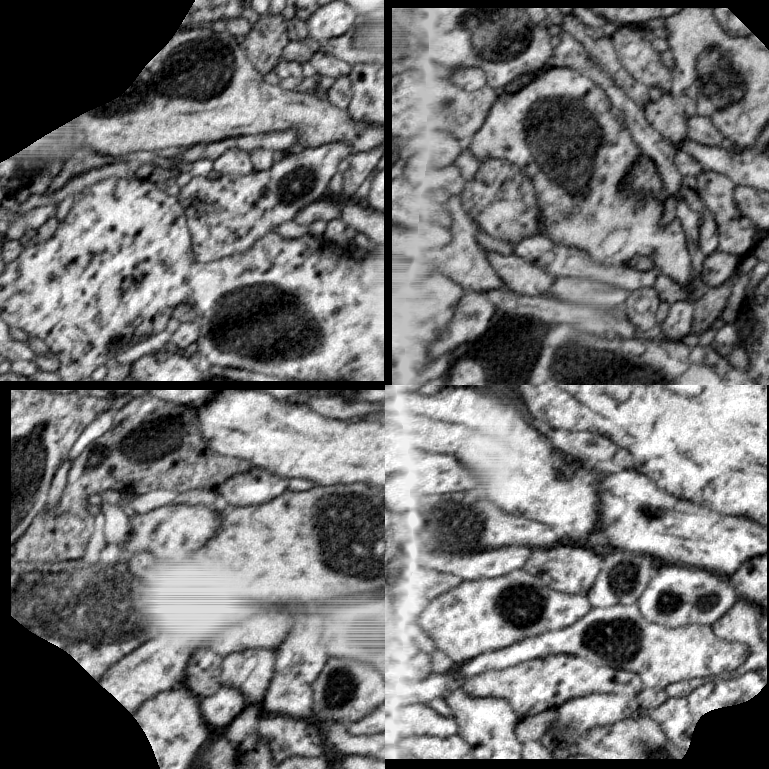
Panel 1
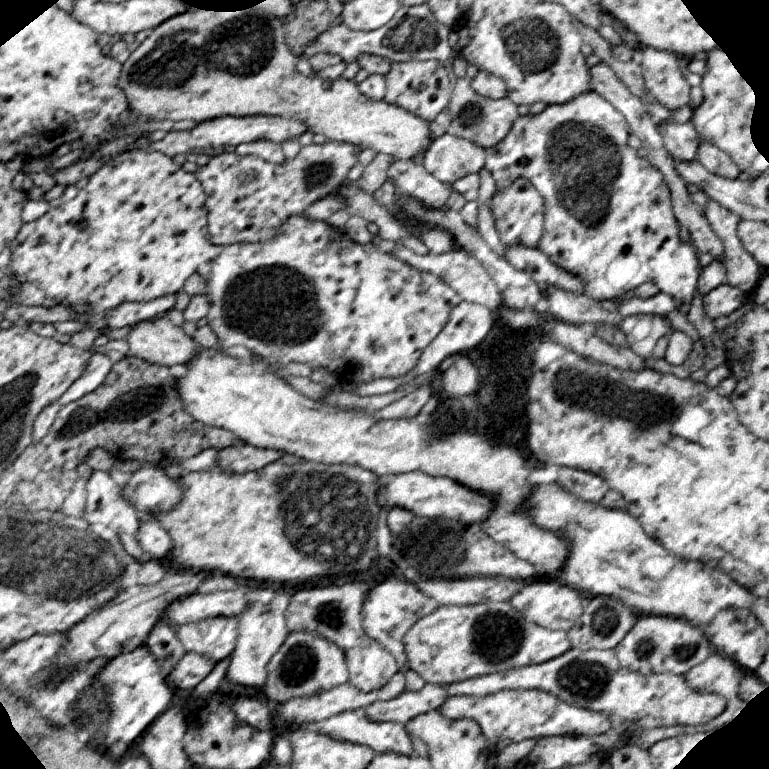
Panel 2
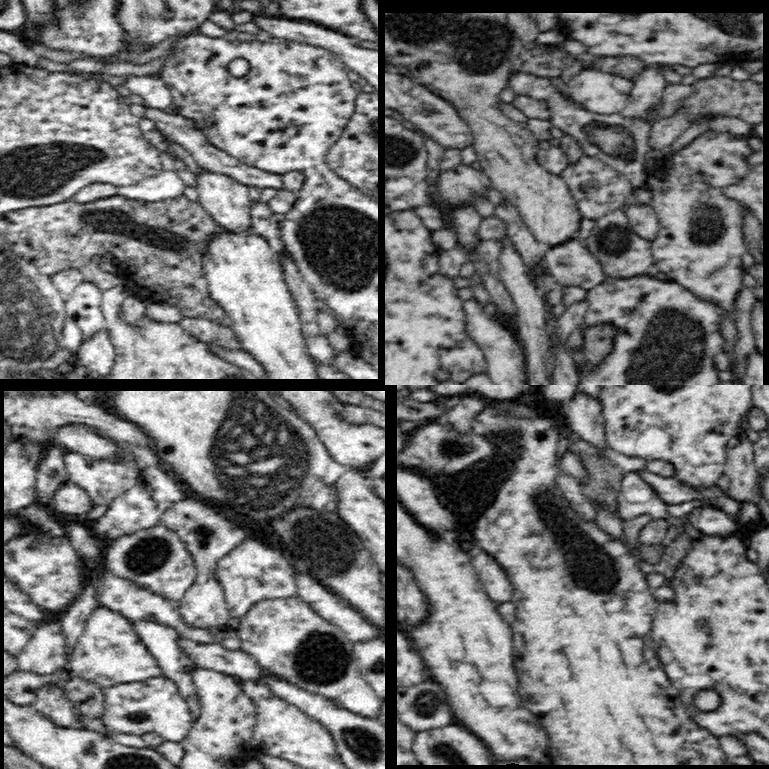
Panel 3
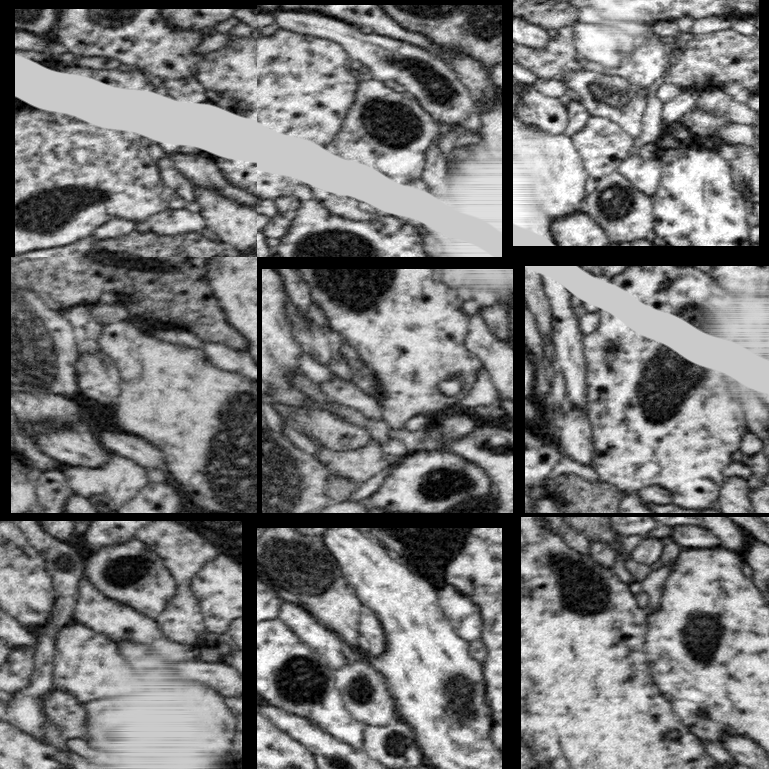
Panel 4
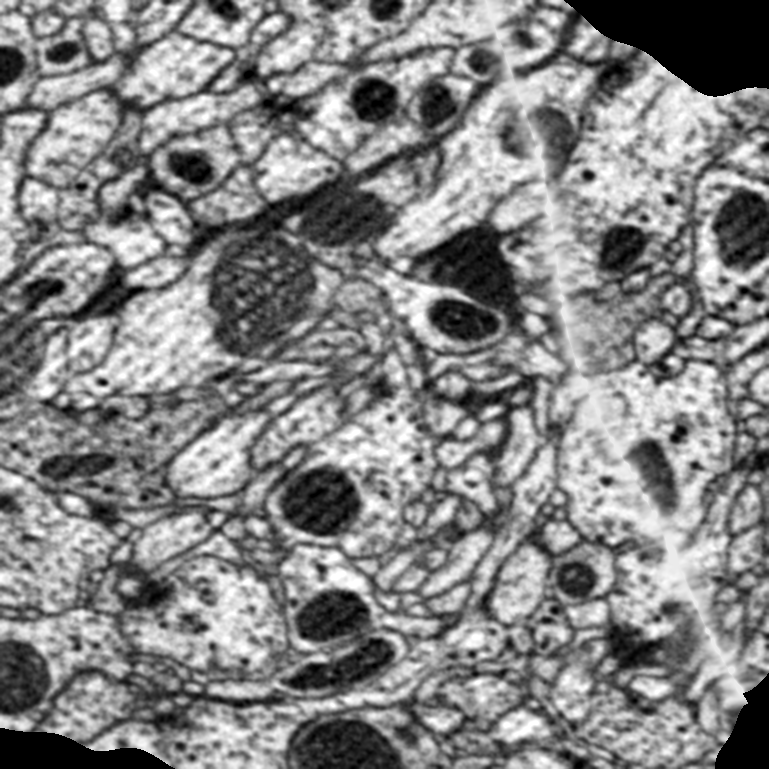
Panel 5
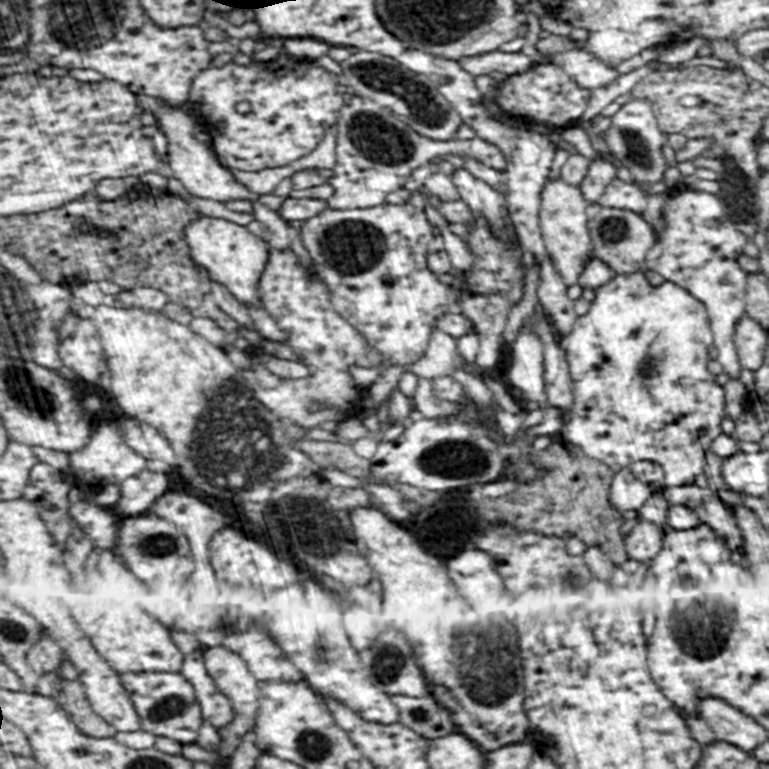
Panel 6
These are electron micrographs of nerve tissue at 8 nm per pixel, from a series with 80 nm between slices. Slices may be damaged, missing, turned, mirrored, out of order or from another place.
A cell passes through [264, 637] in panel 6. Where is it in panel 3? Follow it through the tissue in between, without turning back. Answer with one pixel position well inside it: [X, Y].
[241, 665]

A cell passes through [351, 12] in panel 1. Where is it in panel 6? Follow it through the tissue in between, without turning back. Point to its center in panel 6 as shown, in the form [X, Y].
[585, 69]

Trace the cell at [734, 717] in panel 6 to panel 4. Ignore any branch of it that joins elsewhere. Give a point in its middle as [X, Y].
[745, 751]

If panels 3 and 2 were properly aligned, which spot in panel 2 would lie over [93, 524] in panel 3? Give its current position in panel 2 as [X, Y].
[235, 672]

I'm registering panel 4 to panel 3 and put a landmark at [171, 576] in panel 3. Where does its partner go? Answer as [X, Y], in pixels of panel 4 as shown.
[146, 593]

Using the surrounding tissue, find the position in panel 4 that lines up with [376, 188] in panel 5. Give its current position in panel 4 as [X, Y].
[321, 598]

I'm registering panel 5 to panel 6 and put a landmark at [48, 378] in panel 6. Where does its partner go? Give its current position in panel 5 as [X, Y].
[57, 309]

